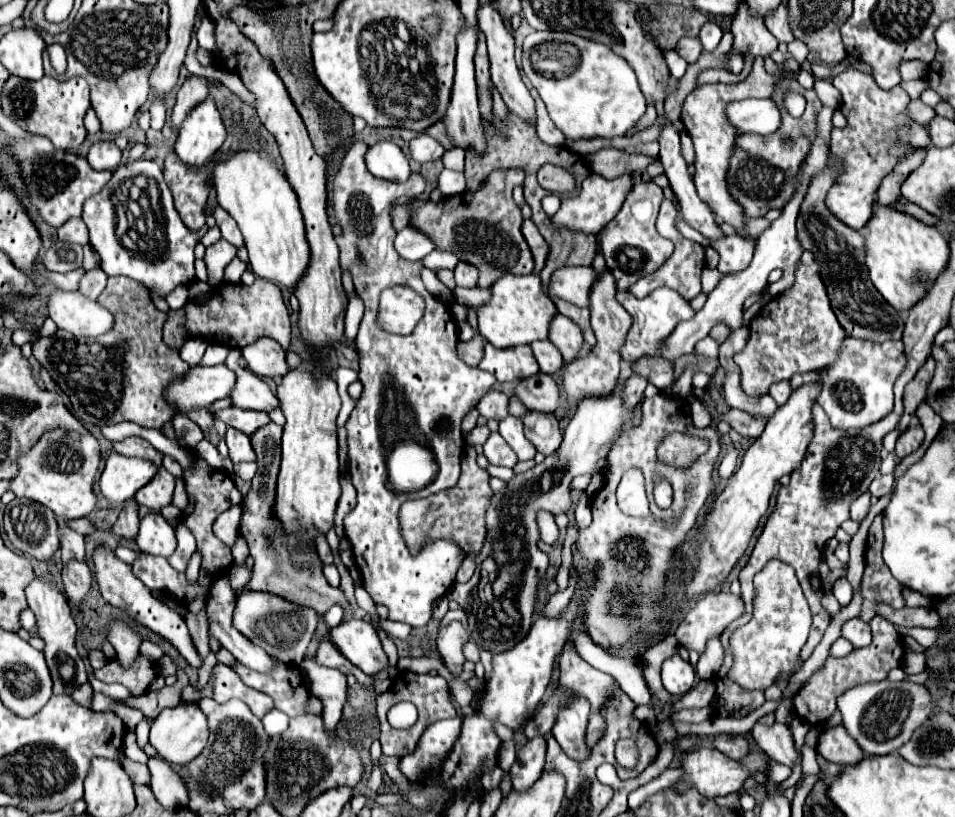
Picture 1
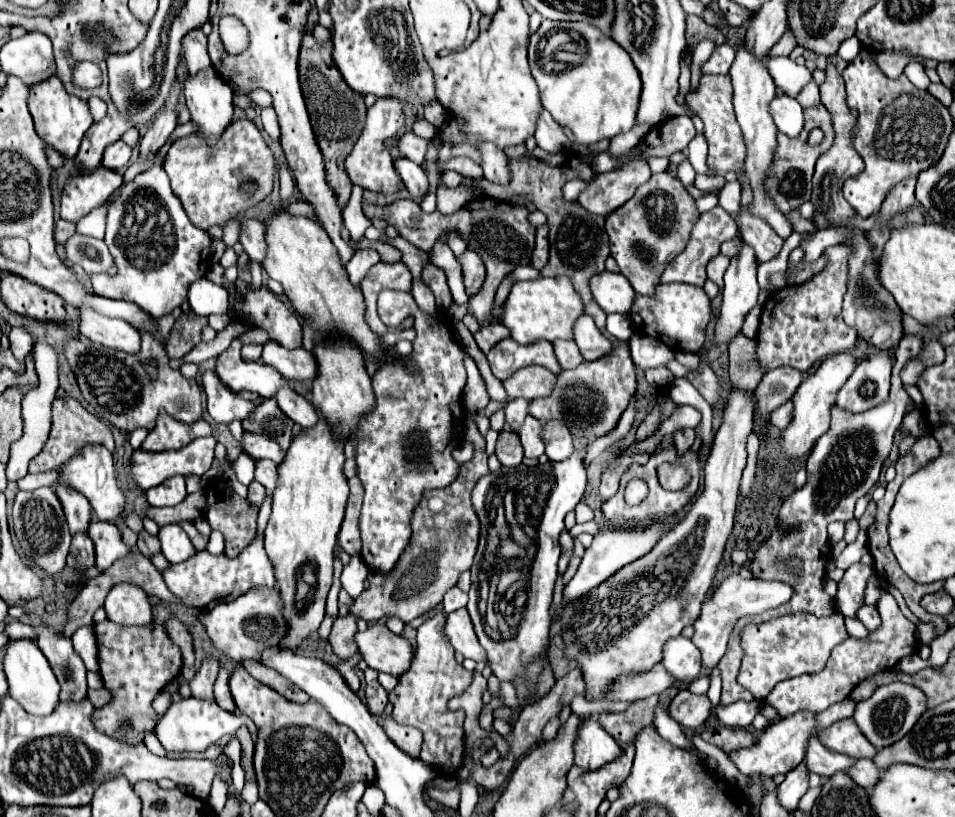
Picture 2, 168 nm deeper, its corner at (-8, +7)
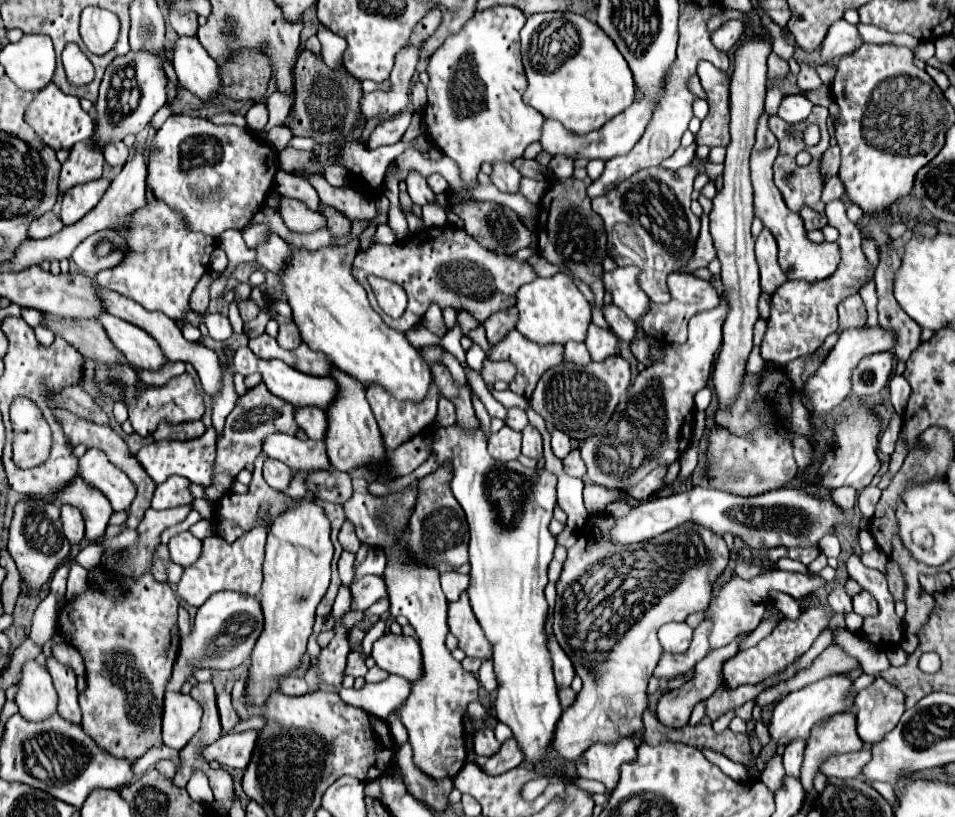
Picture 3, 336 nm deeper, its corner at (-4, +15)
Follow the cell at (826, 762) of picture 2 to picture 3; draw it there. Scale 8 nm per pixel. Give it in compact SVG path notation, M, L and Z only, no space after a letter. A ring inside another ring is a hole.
M862 748L858 752L848 752L848 754L836 754L830 756L828 760L822 762L820 772L824 776L836 776L836 778L856 778L862 768L868 764L870 760L870 750Z

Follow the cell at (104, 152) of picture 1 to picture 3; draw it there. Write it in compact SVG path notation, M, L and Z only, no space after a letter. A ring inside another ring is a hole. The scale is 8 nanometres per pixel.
M116 142L116 144L108 144L104 148L104 158L110 166L122 166L130 156L130 150L124 146L124 142Z

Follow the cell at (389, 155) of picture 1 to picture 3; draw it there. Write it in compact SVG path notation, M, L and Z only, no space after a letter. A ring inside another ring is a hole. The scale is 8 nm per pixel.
M412 170L408 174L406 188L408 188L408 194L410 194L412 202L418 204L418 206L424 206L424 204L432 204L434 202L434 192L428 188L426 178L420 176L416 170Z

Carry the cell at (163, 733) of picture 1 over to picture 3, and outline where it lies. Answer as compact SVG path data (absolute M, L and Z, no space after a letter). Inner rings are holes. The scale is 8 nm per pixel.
M166 692L162 738L168 748L182 750L190 742L190 738L198 732L200 720L202 720L202 708L190 694Z

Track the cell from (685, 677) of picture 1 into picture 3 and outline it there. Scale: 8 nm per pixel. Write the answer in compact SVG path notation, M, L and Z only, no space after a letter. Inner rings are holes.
M670 622L658 630L658 640L664 652L682 654L692 642L692 628L686 622Z

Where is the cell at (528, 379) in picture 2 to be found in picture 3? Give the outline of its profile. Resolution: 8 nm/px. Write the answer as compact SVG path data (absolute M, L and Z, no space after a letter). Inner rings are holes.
M486 358L482 368L482 378L486 384L494 384L498 380L510 384L516 378L516 366L512 362L492 362Z

